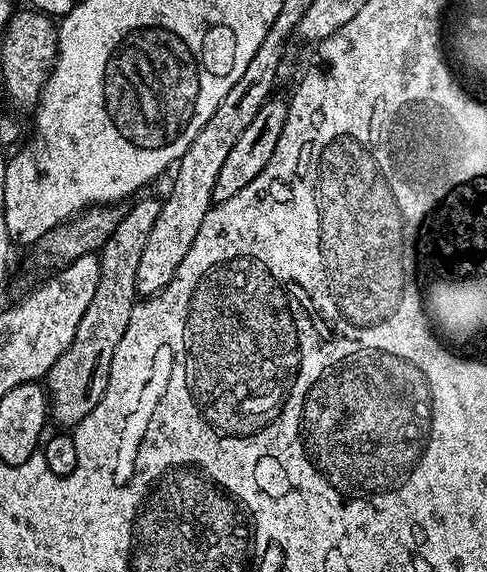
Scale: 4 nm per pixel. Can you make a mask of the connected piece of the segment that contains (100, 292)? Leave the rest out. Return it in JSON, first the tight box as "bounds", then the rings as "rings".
{"bounds":[43,200,161,426],"rings":[[[136,200],[128,205],[129,209],[124,209],[121,221],[115,230],[111,230],[107,242],[101,247],[99,286],[95,289],[95,298],[91,298],[91,306],[87,306],[79,321],[79,330],[75,330],[71,346],[59,354],[55,366],[51,366],[49,373],[43,377],[43,387],[49,393],[52,419],[58,420],[61,426],[76,426],[87,418],[87,414],[96,412],[107,390],[115,346],[119,346],[119,338],[129,332],[131,310],[139,304],[135,273],[139,270],[139,261],[143,249],[147,247],[147,237],[155,226],[155,218],[159,218],[161,200]]]}

